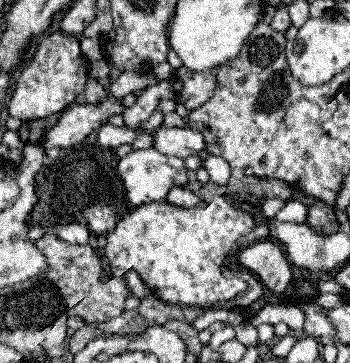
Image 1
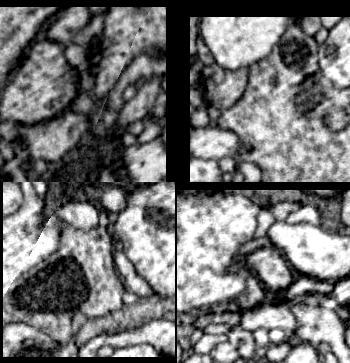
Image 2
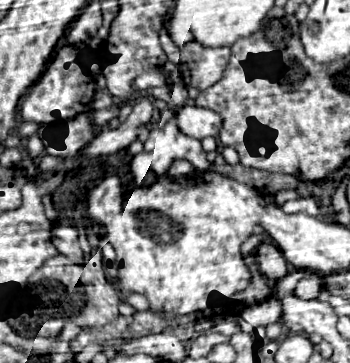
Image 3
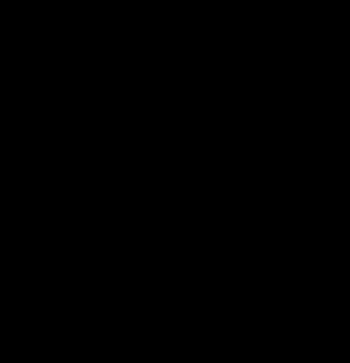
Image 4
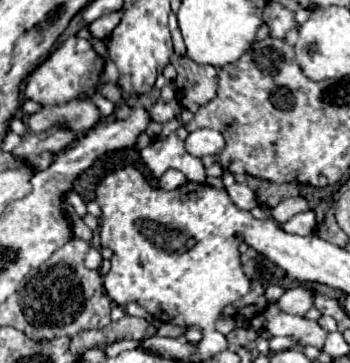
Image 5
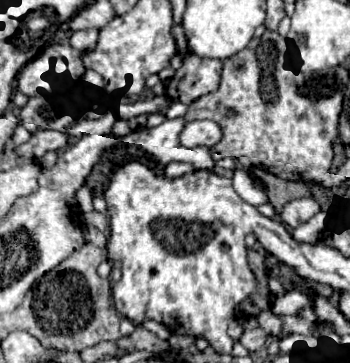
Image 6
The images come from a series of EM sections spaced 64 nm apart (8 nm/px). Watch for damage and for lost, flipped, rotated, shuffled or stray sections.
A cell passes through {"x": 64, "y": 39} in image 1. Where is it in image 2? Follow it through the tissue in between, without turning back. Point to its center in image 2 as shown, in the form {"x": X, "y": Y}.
{"x": 47, "y": 84}

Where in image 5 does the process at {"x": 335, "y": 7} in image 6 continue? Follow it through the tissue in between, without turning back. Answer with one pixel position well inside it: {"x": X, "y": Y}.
{"x": 337, "y": 41}

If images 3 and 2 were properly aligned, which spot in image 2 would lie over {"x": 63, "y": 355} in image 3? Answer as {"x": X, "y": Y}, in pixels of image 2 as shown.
{"x": 69, "y": 350}

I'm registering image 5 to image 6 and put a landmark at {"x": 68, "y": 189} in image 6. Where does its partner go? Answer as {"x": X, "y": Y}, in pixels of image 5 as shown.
{"x": 60, "y": 191}

